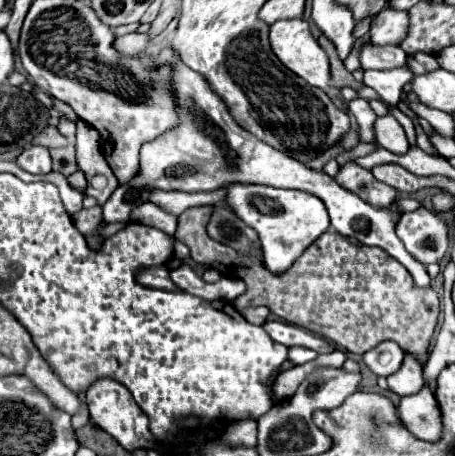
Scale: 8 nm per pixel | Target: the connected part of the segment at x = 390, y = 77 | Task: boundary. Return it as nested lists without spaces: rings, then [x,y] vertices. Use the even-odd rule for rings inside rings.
[[[408,67],[390,71],[364,71],[364,85],[372,87],[388,105],[398,103],[398,95],[408,81],[412,81],[412,73]]]

